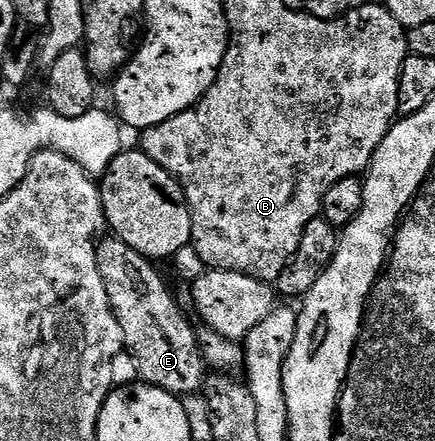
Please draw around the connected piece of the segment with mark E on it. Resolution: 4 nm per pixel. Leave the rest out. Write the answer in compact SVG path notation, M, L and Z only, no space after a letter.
M116 237L102 238L97 244L97 264L103 277L103 285L107 287L107 301L111 301L111 309L115 313L115 321L119 321L119 329L123 329L124 350L135 357L140 378L171 394L184 397L196 395L202 390L207 378L207 364L199 350L199 335L191 324L185 320L183 312L177 308L165 279L156 271L154 264L145 259L131 245Z

